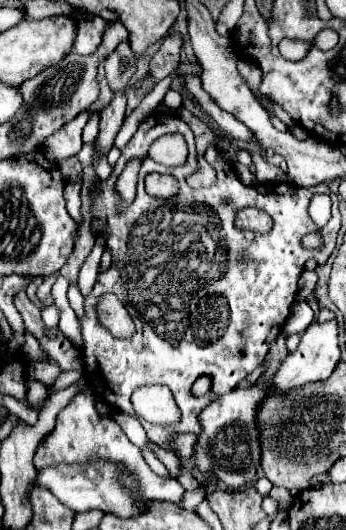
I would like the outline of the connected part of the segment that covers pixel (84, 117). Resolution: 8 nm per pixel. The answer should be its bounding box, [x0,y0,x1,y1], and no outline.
[44,112,90,160]

